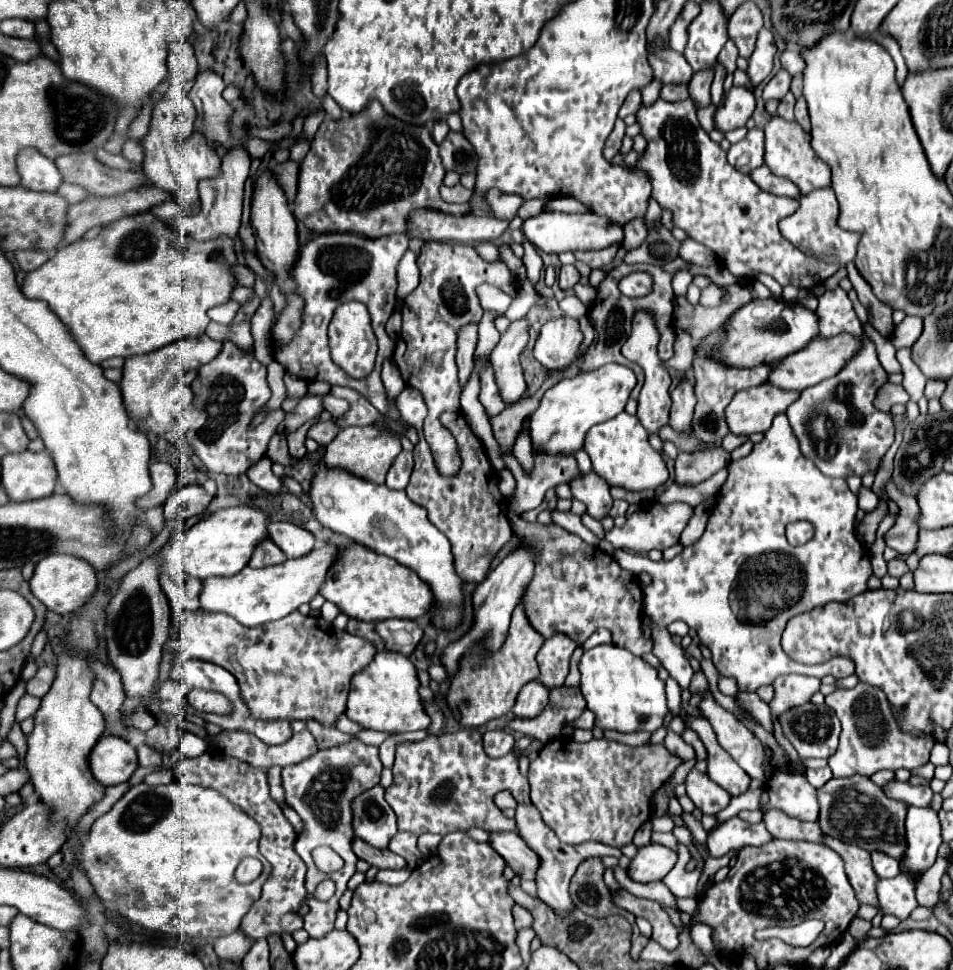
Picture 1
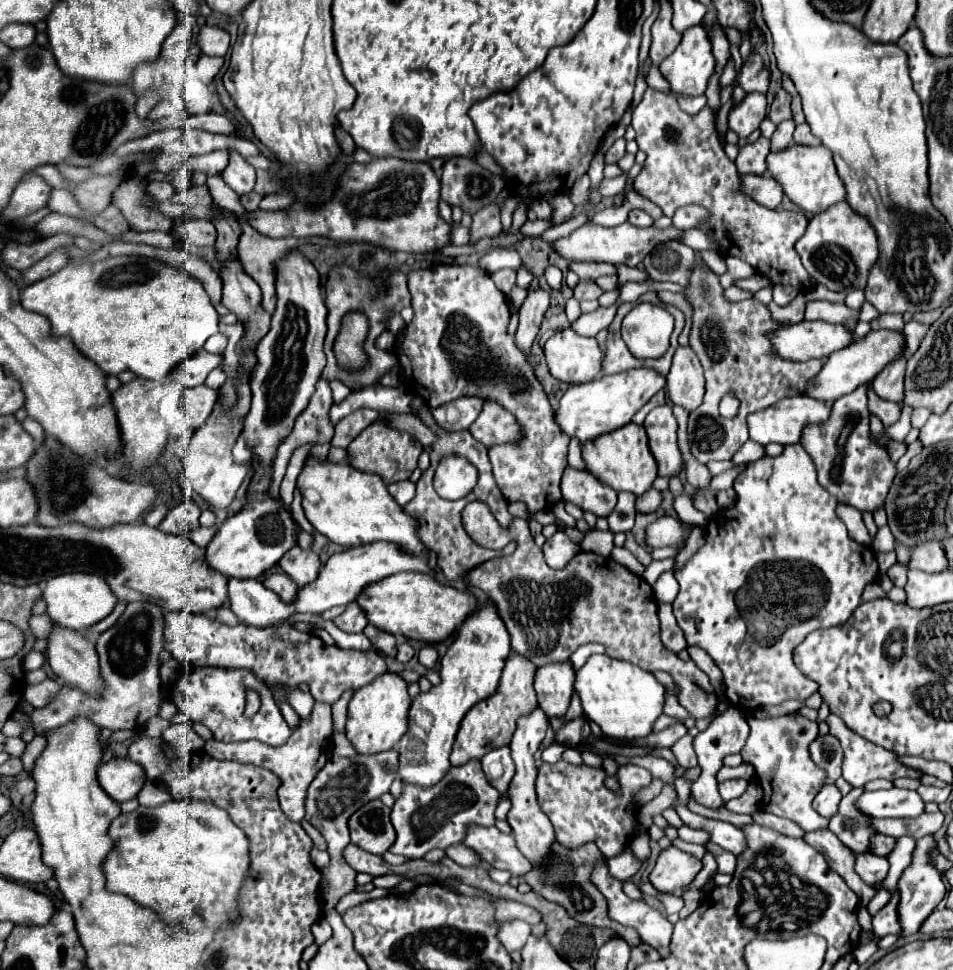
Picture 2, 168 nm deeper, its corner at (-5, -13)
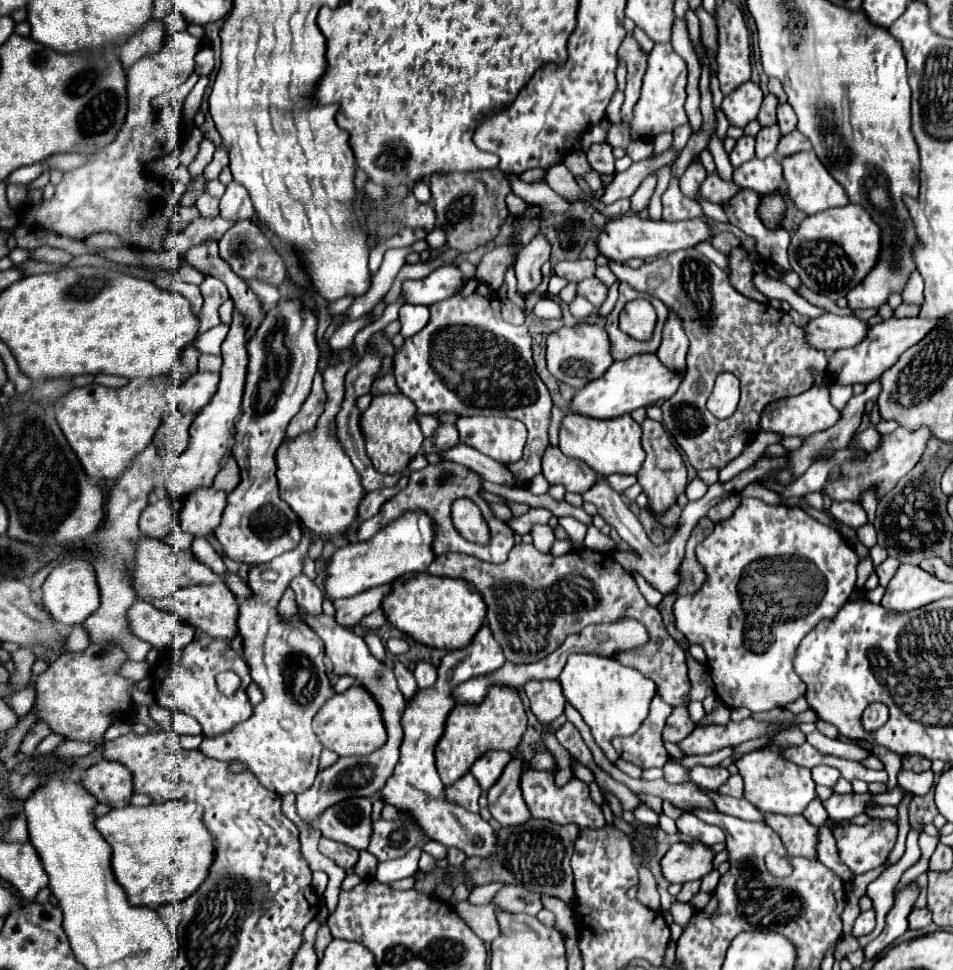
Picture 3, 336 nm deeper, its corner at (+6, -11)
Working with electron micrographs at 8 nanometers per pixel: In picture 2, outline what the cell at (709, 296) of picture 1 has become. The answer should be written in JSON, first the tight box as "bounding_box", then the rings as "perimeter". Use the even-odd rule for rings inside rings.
{"bounding_box":[724,286,752,302],"perimeter":[[[730,286],[726,292],[724,292],[724,298],[728,302],[740,302],[740,300],[746,300],[746,298],[752,298],[752,292],[746,292],[746,290],[740,290],[736,286]]]}

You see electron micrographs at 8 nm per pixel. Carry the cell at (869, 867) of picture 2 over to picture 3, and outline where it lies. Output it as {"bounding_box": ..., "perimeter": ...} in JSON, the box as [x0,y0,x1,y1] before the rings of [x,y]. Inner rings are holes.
{"bounding_box":[817,826,849,880],"perimeter":[[[827,826],[819,828],[819,836],[817,836],[817,860],[827,866],[831,872],[835,872],[841,880],[849,880],[849,868],[845,868],[845,864],[841,864],[841,860],[837,860],[837,848],[833,844],[833,834]]]}

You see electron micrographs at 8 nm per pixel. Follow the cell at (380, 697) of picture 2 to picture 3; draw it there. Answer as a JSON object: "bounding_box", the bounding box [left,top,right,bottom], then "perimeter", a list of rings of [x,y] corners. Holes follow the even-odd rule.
{"bounding_box":[313,684,385,756],"perimeter":[[[359,684],[329,698],[313,718],[313,730],[323,748],[333,750],[337,756],[367,756],[385,744],[385,724],[381,720],[381,710]]]}

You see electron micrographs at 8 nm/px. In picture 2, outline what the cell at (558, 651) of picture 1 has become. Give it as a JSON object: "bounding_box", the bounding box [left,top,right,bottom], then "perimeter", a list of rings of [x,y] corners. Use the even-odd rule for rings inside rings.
{"bounding_box":[534,662,574,718],"perimeter":[[[552,662],[536,670],[534,688],[538,694],[538,706],[552,718],[562,716],[568,710],[574,690],[574,666],[572,662]]]}

